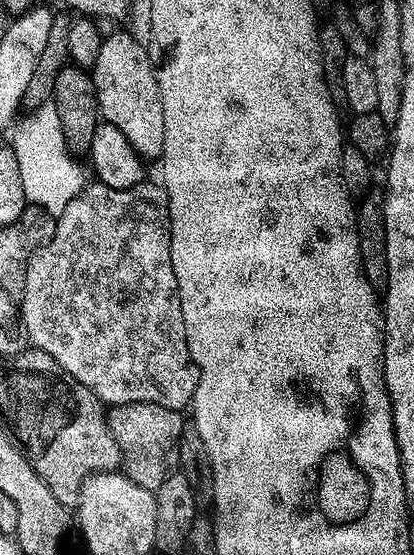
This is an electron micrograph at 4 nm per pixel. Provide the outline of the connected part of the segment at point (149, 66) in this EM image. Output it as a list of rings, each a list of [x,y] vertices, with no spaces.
[[[113,32],[110,36],[108,33],[99,46],[99,58],[95,58],[91,75],[97,95],[97,110],[100,119],[104,123],[119,126],[119,130],[123,130],[127,140],[135,146],[137,152],[146,161],[156,161],[163,150],[163,106],[159,98],[159,86],[148,47],[142,41],[140,44],[129,32]]]

